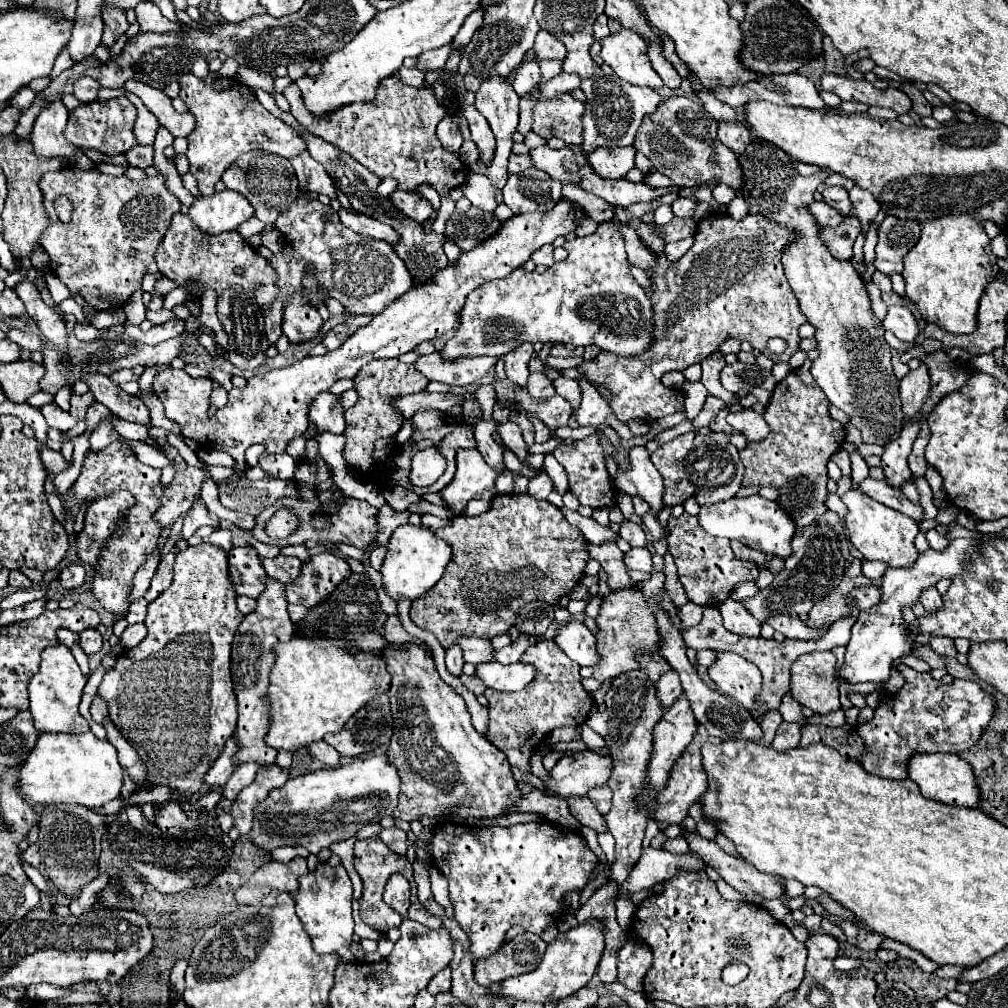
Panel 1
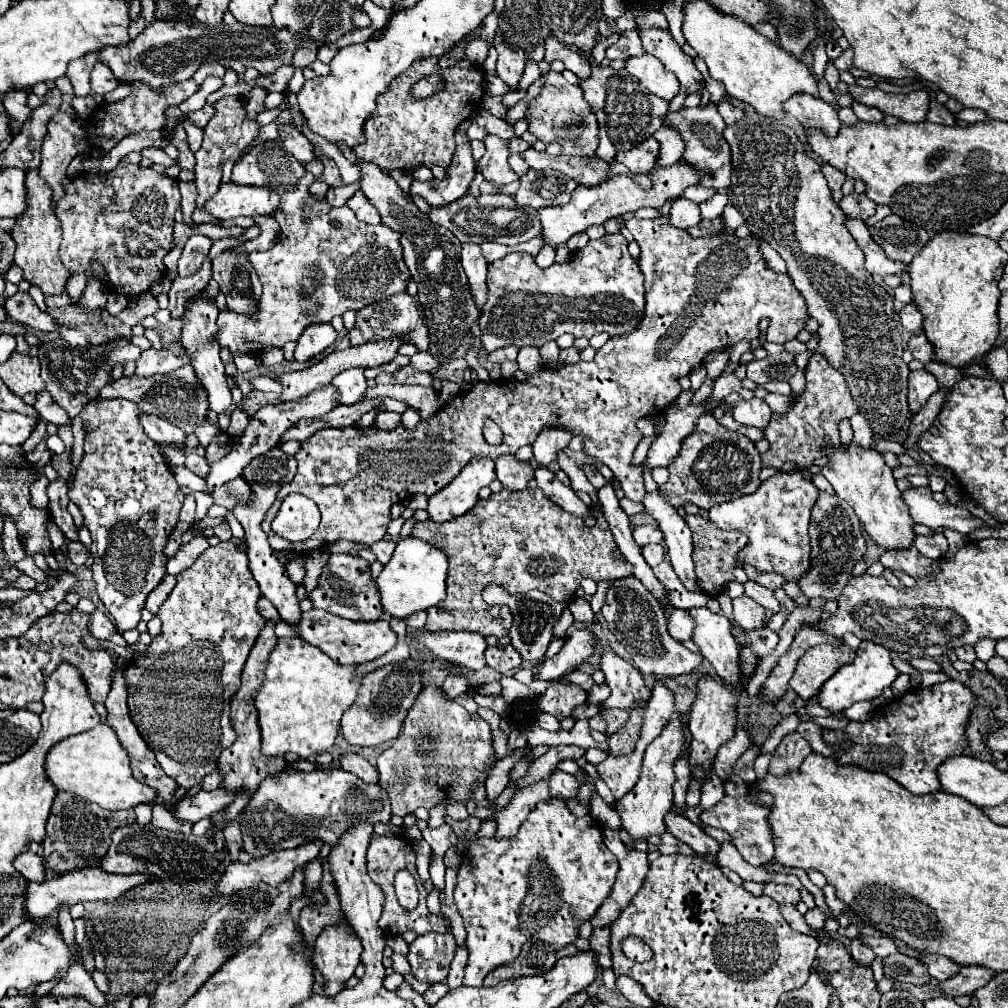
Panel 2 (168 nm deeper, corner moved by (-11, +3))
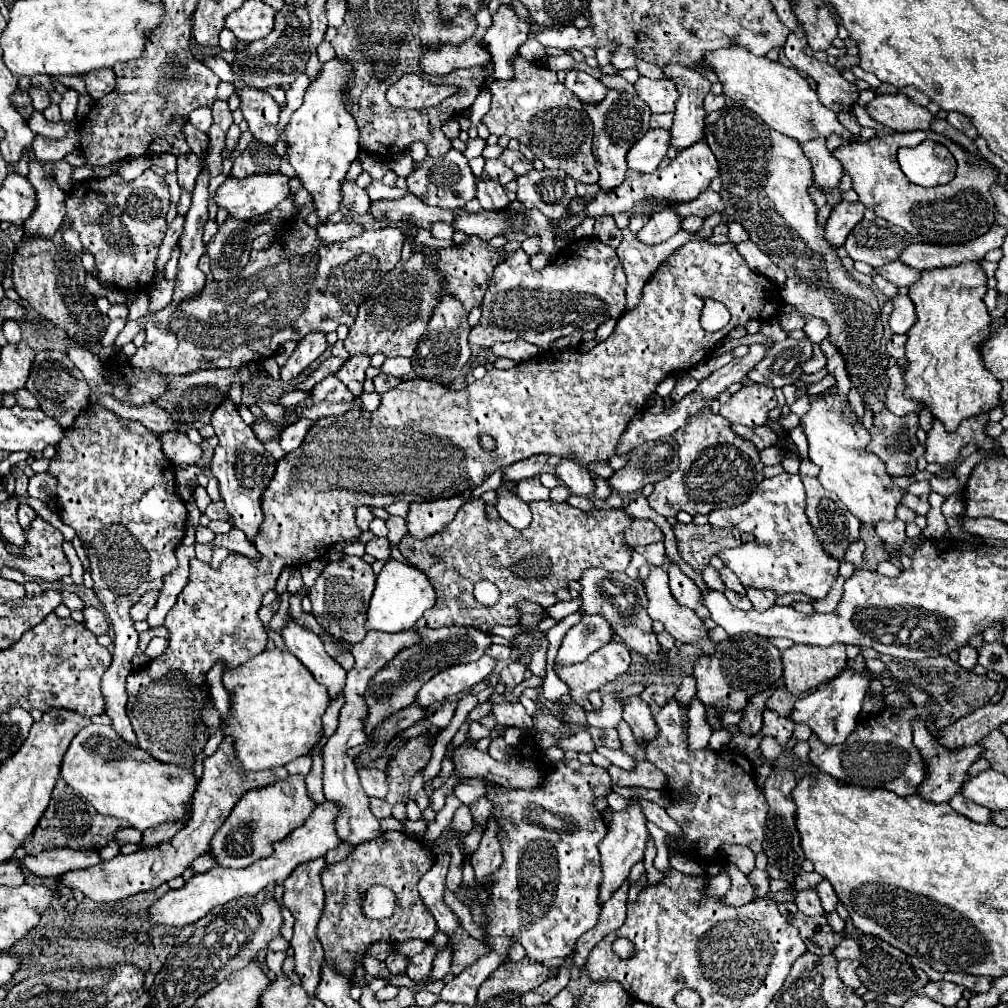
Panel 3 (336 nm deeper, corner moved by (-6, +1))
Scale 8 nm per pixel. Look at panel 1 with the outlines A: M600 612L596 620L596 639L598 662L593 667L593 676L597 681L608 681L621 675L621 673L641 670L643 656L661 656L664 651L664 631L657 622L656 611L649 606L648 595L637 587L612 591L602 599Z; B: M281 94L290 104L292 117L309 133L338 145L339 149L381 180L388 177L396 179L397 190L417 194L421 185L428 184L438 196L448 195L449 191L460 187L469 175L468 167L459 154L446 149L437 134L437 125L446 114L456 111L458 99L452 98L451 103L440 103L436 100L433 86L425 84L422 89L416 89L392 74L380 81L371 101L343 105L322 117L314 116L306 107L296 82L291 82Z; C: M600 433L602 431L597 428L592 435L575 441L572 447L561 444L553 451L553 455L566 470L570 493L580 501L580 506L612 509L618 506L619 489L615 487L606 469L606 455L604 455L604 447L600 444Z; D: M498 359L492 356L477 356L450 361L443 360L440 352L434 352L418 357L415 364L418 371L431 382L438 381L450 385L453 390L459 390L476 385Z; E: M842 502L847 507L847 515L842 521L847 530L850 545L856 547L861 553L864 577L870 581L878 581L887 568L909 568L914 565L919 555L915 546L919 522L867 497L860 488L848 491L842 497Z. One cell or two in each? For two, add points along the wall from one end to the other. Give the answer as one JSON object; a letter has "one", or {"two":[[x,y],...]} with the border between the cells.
{"A":"one","B":"one","C":"one","D":"one","E":{"two":[[862,559],[880,560],[887,567]]}}

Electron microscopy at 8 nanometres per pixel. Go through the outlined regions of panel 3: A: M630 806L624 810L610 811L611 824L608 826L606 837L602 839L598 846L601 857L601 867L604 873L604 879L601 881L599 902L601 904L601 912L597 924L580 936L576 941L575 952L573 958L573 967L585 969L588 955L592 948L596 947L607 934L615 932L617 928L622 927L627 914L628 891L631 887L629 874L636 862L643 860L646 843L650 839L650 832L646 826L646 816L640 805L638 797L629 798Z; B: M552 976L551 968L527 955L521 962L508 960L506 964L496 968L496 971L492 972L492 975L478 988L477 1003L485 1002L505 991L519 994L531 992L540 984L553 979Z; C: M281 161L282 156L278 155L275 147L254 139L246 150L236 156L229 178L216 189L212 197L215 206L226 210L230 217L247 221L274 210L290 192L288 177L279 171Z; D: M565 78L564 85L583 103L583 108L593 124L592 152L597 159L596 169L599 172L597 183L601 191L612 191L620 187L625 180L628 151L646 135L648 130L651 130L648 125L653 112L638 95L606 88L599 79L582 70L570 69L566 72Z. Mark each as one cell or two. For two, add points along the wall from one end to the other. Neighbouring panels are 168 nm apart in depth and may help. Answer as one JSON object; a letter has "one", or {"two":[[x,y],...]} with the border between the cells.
{"A":{"two":[[627,879],[613,892],[601,904]]},"B":"one","C":{"two":[[278,171],[273,173],[253,173],[242,178],[229,177]]},"D":{"two":[[608,88],[600,101],[596,103],[583,103]]}}

